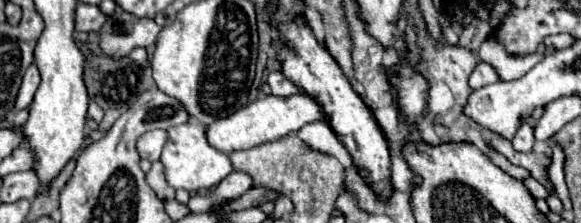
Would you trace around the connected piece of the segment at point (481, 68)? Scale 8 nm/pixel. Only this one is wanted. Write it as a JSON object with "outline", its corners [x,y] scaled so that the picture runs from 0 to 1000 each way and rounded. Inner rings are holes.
{"outline":[[[823,278],[819,314],[809,332],[809,386],[816,404],[840,386],[847,368],[857,368],[857,359],[861,359],[861,341],[854,332],[854,314],[847,314],[847,296],[840,296],[840,278]]]}

